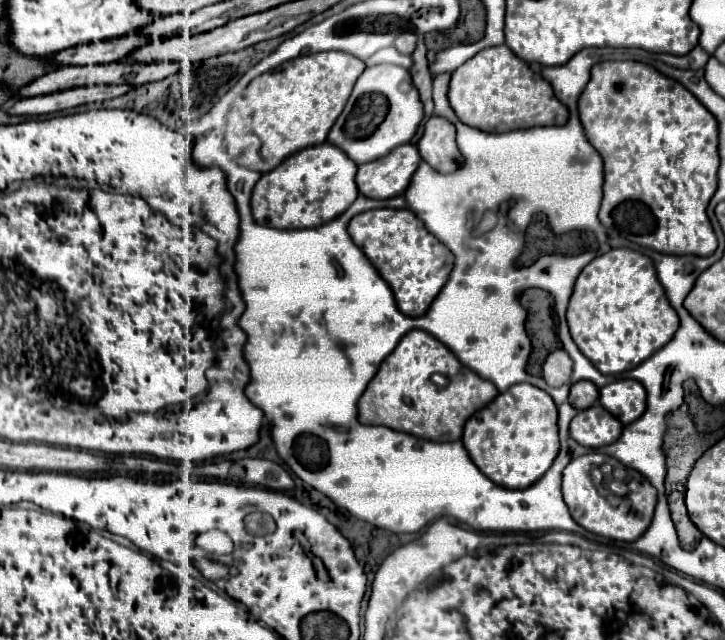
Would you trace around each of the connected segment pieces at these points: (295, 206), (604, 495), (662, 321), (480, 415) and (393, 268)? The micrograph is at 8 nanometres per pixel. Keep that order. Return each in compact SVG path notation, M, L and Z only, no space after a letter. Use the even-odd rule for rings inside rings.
M330 143L306 147L258 179L252 191L252 217L260 225L276 229L306 229L328 223L342 215L358 197L354 175L356 163L344 151Z
M588 453L572 459L564 469L562 493L570 515L578 525L590 533L616 541L636 541L648 529L656 507L654 485L638 471L624 467L618 459L602 453Z
M612 249L582 269L566 317L574 343L604 375L638 367L662 349L680 327L680 319L656 277L654 263L632 249Z
M530 383L512 385L468 419L462 443L488 479L508 489L526 489L550 469L560 451L556 405L546 391Z
M410 209L364 211L350 221L348 233L390 285L398 309L408 317L424 315L450 277L454 267L452 251L440 243Z

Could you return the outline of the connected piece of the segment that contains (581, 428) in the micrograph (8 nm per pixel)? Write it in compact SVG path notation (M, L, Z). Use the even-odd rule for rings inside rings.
M600 403L578 411L570 423L570 435L584 447L604 447L614 443L622 433L622 423Z

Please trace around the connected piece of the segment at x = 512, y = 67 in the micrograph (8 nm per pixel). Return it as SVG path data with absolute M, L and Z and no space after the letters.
M506 45L482 49L452 73L448 101L464 125L486 133L506 133L534 125L564 125L568 109L554 97L550 83L534 73Z

